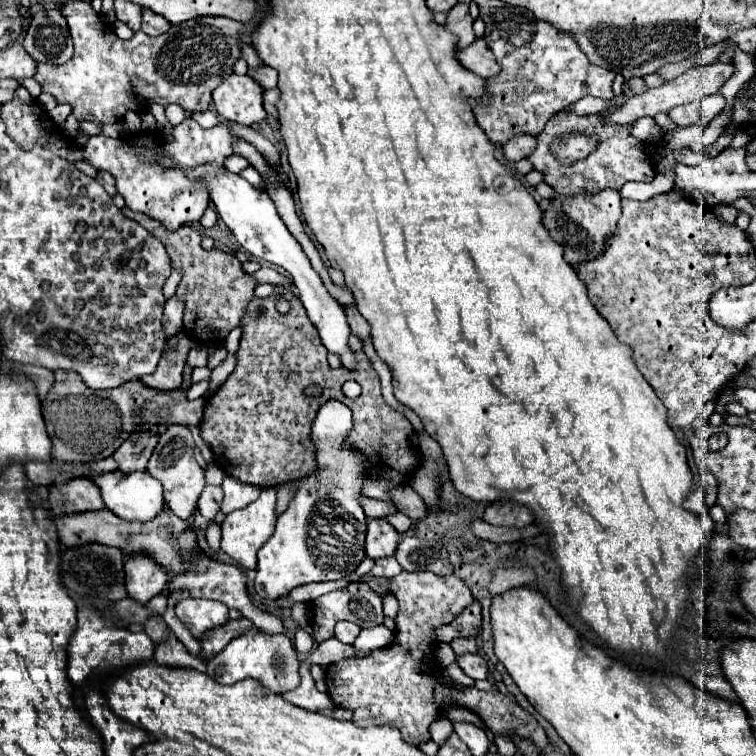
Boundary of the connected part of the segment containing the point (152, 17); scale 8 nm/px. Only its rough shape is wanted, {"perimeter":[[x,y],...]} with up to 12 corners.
{"perimeter":[[143,10],[145,34],[165,34],[171,24],[163,16]]}

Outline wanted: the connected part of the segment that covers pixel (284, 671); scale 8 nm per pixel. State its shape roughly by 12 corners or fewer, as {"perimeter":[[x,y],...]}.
{"perimeter":[[247,630],[207,662],[219,684],[253,678],[265,694],[299,686],[285,634]]}

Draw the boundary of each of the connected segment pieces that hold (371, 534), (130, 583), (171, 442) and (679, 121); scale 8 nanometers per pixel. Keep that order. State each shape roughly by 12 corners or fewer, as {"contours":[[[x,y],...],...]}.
{"contours":[[[369,520],[365,552],[371,560],[393,556],[397,530]],[[147,554],[125,562],[127,594],[139,604],[163,594],[167,576]],[[169,426],[147,472],[181,520],[205,486],[187,426]],[[685,104],[673,108],[669,118],[677,126],[699,122],[699,106]]]}

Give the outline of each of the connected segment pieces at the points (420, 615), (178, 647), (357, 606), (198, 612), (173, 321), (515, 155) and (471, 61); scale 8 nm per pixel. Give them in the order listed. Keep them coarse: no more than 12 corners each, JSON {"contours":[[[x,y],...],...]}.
{"contours":[[[401,572],[395,640],[327,666],[335,706],[417,746],[443,706],[547,746],[497,690],[439,682],[433,630],[473,604],[453,574]],[[175,636],[155,646],[155,662],[205,672]],[[347,586],[313,604],[313,638],[334,636],[335,622],[383,624],[381,598]],[[185,600],[177,618],[201,640],[229,622],[229,608],[213,600]],[[167,300],[163,332],[175,336],[183,326],[183,302]],[[515,136],[503,144],[509,162],[523,160],[535,150],[533,136]],[[483,36],[461,50],[461,64],[481,78],[495,78],[499,64]]]}

